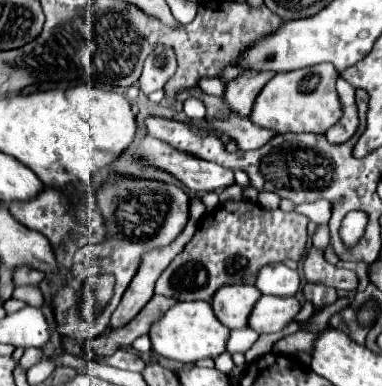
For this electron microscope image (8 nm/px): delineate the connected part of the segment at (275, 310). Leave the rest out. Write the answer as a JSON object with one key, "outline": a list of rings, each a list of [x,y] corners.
{"outline":[[[261,296],[249,316],[249,328],[259,334],[273,334],[281,332],[287,324],[295,322],[295,316],[301,312],[301,302],[297,298],[281,298],[281,296]]]}

